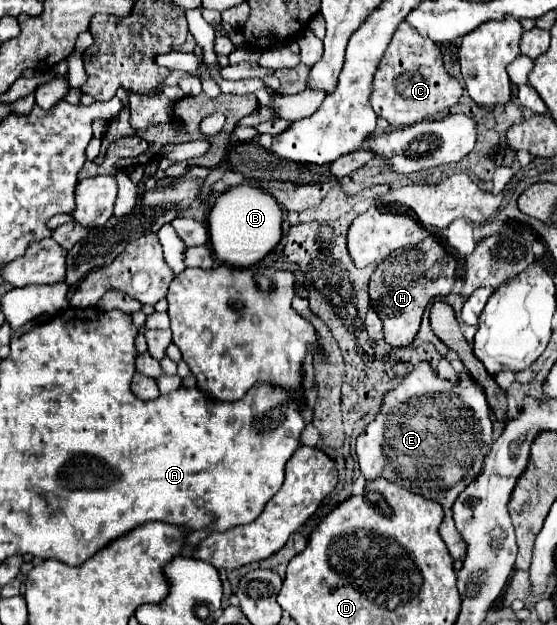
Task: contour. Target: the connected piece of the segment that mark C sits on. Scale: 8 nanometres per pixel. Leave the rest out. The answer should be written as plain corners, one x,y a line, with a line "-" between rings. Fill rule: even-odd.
402,21
380,61
378,75
374,79
372,107
376,115
384,117
390,125
414,125
422,119
432,119
434,115
438,117
444,109
454,107
462,93
462,85
444,69
440,45
420,37
414,27

